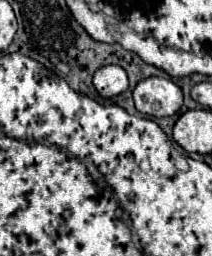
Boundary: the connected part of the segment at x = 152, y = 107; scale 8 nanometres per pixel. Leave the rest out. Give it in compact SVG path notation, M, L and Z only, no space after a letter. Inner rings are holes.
M148 77L134 87L134 103L144 115L168 117L182 107L182 89L170 79Z

